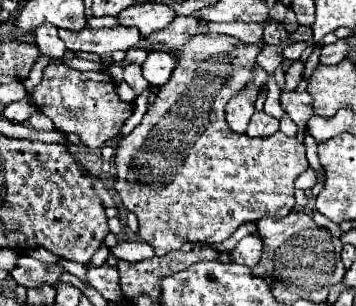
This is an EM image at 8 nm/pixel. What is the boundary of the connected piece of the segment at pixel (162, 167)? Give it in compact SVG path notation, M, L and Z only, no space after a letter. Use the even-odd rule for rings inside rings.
M199 34L199 36L193 36L183 50L177 50L177 68L173 70L169 82L159 90L155 102L149 106L147 114L143 116L141 124L125 138L119 140L117 144L117 154L115 154L115 168L117 168L117 176L115 176L115 190L117 194L121 196L123 204L127 210L131 210L137 220L139 220L139 238L143 242L147 242L149 246L153 246L155 254L157 256L165 256L167 252L171 250L179 250L183 244L191 242L191 244L213 244L223 242L227 240L241 224L247 224L247 222L255 222L259 218L265 218L265 216L273 216L273 218L283 218L287 216L287 212L293 210L295 206L295 178L305 172L309 168L307 164L307 158L305 158L305 144L299 142L297 138L289 138L281 132L275 132L275 136L257 137L251 138L245 136L245 134L235 134L229 130L227 122L225 122L225 104L229 102L229 98L233 98L237 92L241 92L247 84L247 80L251 78L251 72L253 72L253 64L255 64L255 56L259 54L259 46L263 46L263 42L257 42L253 46L249 44L243 44L239 42L237 38L233 36L223 36L223 34ZM189 140L197 140L191 148L189 148Z

